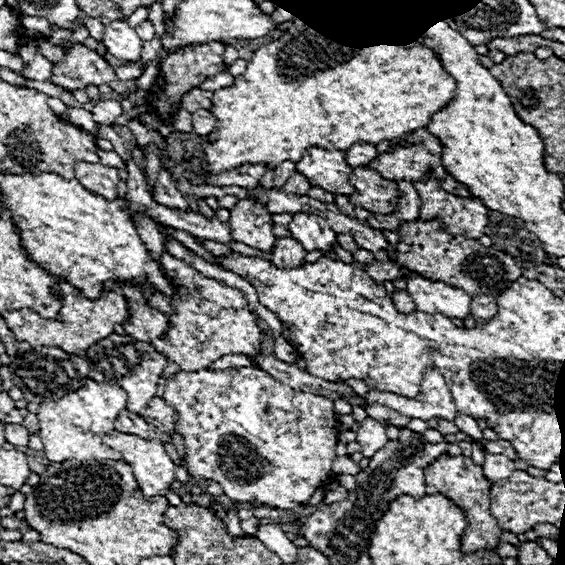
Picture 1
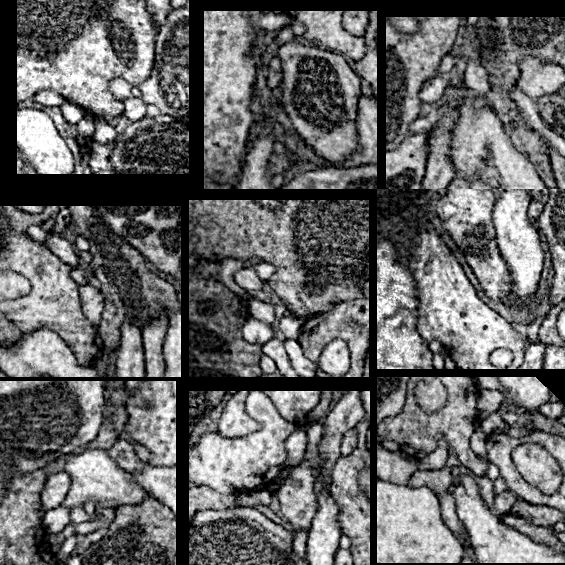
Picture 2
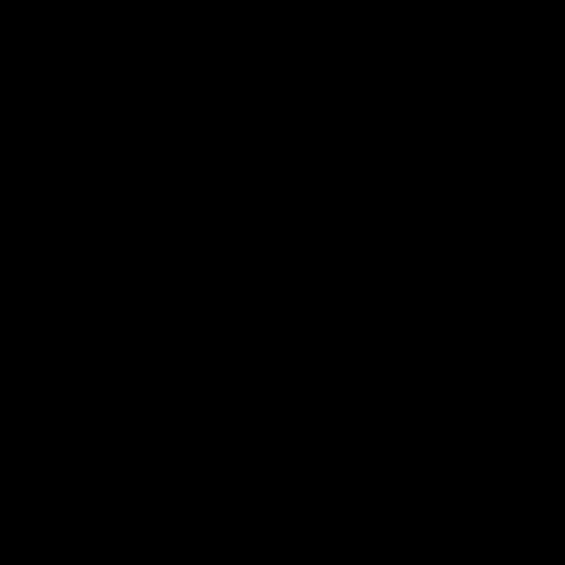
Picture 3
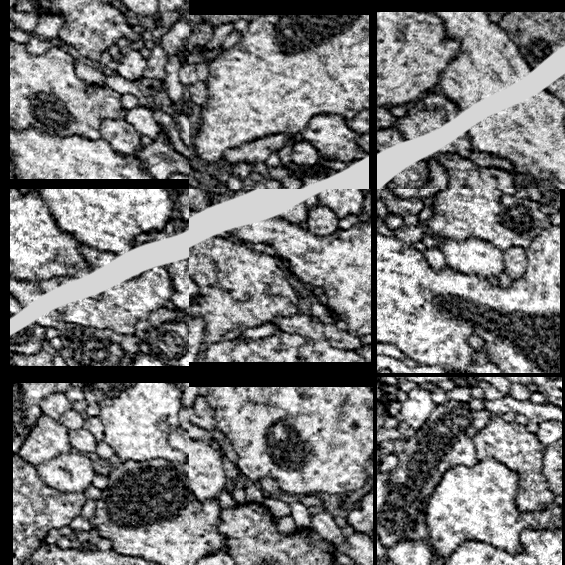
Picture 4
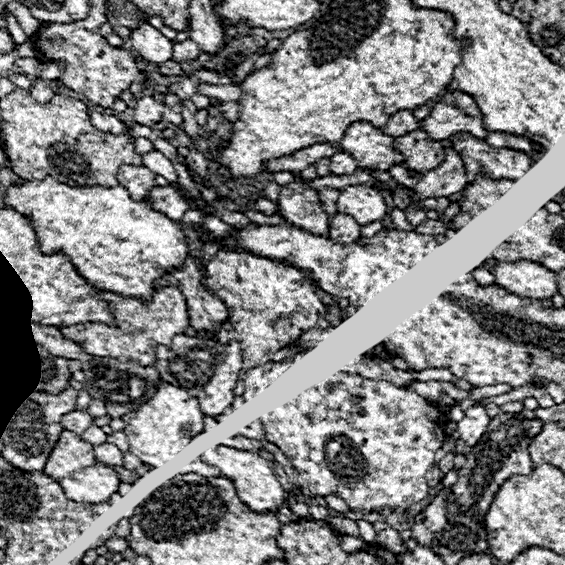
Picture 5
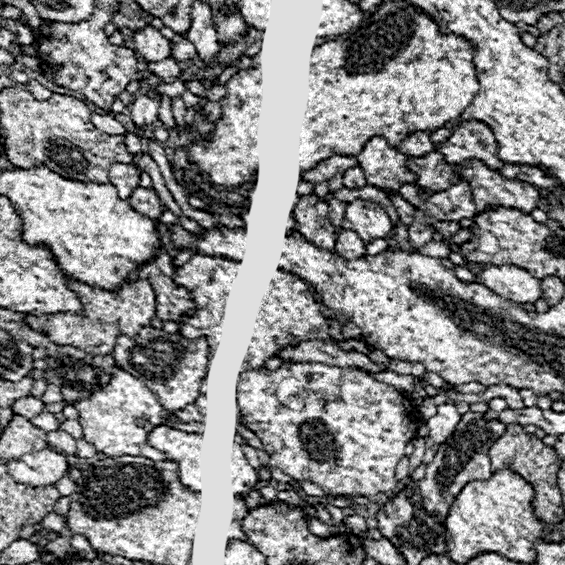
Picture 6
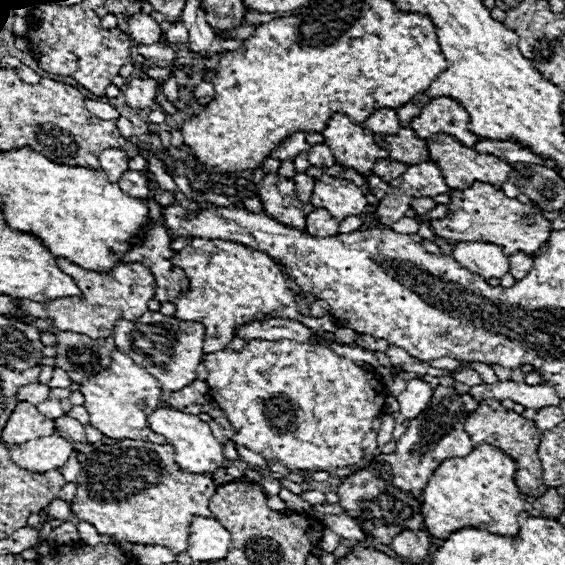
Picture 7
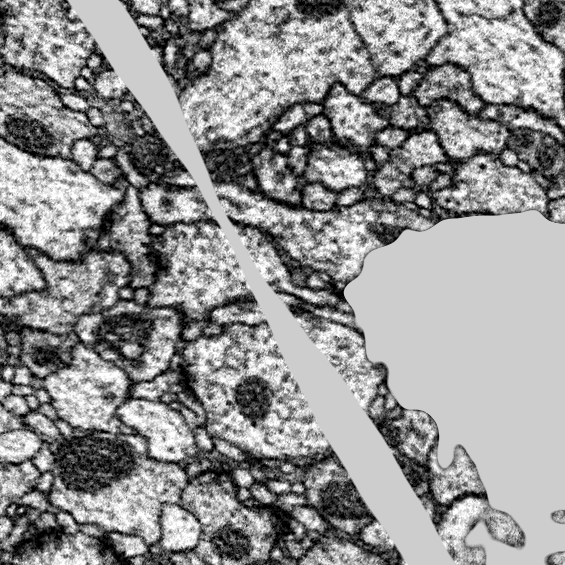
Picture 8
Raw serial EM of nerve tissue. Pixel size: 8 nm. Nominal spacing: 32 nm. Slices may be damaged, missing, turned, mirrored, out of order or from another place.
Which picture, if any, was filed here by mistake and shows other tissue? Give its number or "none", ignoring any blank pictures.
2

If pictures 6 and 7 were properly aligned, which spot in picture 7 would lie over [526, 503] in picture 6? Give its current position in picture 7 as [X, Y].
[507, 478]

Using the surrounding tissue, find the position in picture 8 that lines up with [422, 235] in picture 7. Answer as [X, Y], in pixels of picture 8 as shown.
[421, 205]

